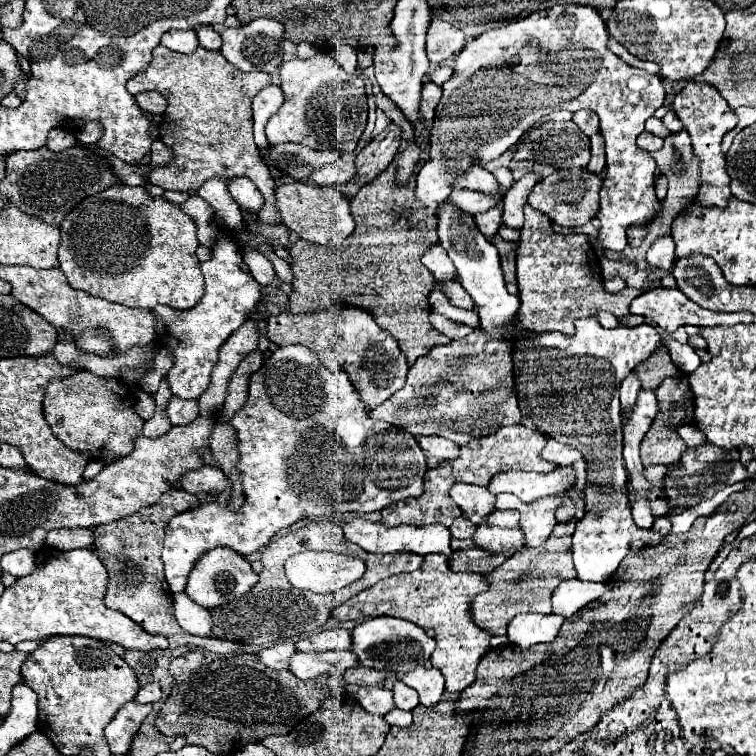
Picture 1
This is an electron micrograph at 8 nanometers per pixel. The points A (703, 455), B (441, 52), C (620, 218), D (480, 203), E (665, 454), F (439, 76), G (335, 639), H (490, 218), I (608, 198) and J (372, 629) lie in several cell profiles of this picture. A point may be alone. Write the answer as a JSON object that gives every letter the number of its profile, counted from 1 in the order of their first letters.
{"A":1,"B":2,"C":3,"D":4,"E":5,"F":6,"G":7,"H":8,"I":3,"J":9}

